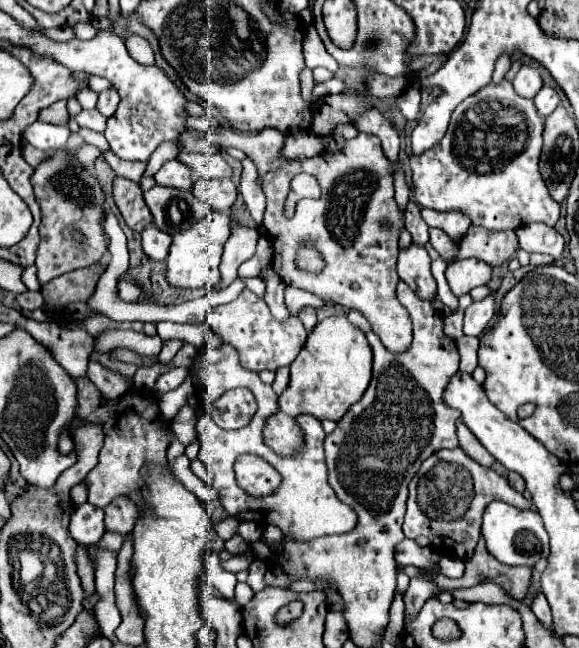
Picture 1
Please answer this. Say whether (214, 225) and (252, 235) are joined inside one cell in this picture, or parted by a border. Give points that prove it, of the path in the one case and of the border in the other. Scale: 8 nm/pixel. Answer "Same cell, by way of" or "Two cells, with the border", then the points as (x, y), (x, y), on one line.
Two cells, with the border (214, 288), (220, 281), (219, 265), (225, 243), (231, 236), (232, 226)

